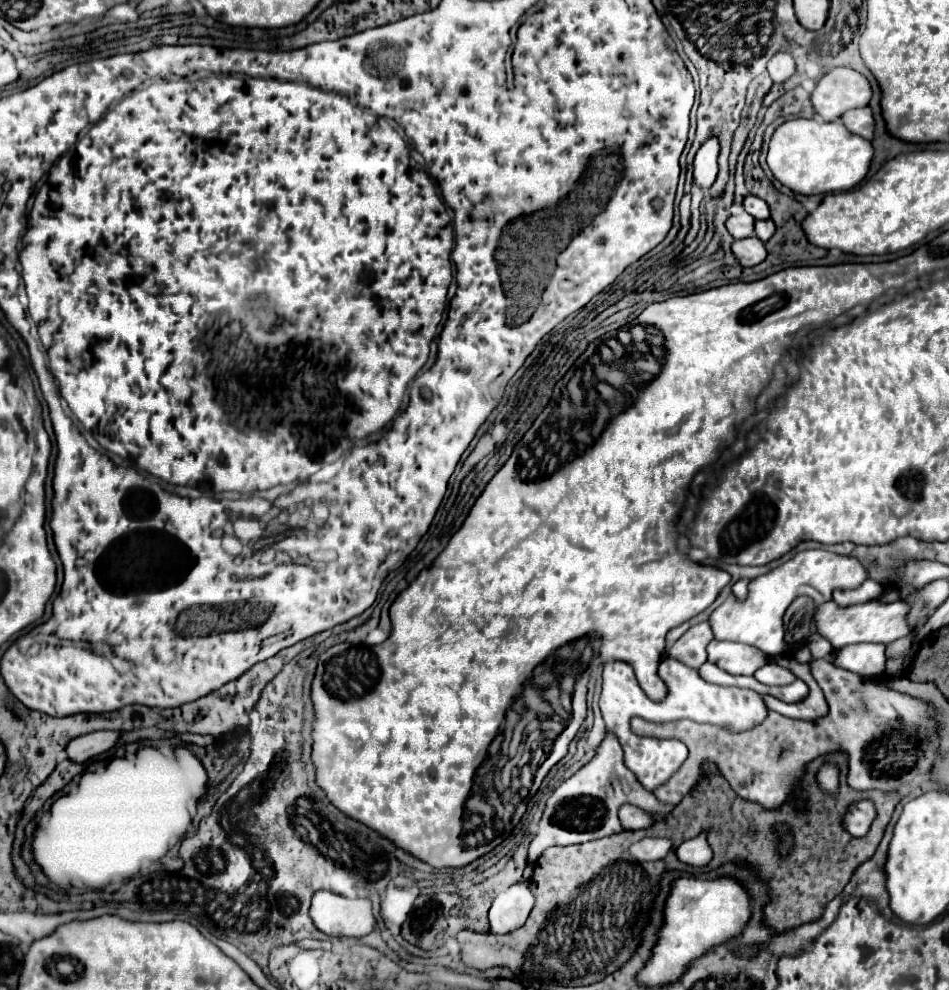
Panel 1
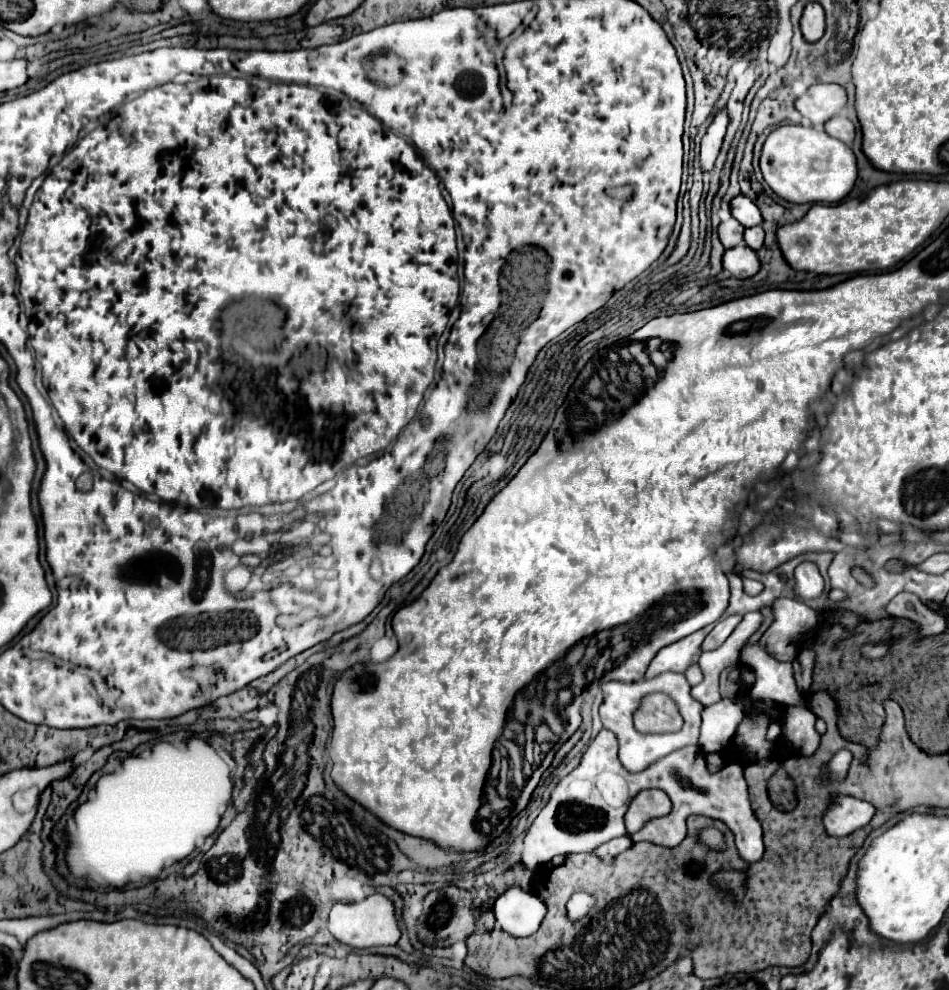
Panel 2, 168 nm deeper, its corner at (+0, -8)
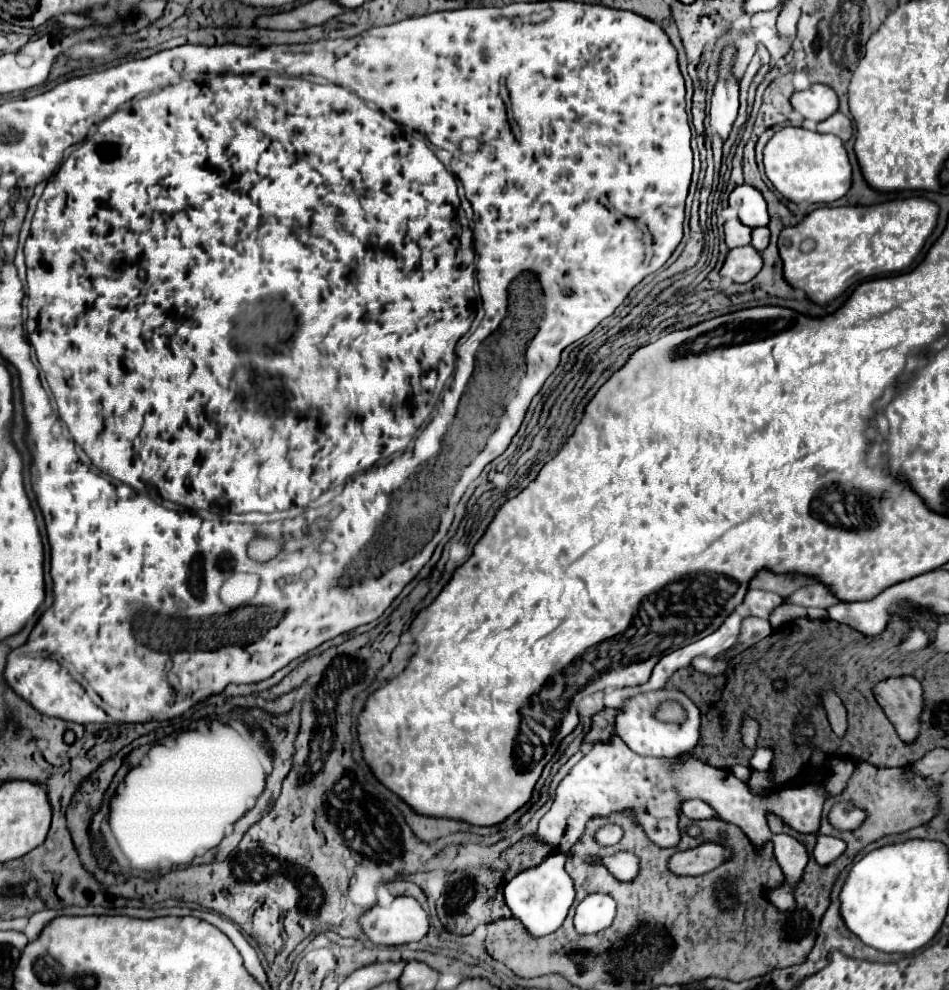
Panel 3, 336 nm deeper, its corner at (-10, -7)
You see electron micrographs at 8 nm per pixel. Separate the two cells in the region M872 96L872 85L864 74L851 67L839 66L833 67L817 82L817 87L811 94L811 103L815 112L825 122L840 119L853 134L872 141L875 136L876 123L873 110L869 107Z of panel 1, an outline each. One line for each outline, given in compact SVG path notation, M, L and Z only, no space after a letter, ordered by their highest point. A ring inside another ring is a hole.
M839 66L833 67L817 82L811 103L825 122L833 122L848 110L869 106L872 96L872 85L864 74Z
M867 106L848 110L841 116L840 120L853 134L863 136L866 140L872 141L875 136L876 123L873 117L873 110Z

